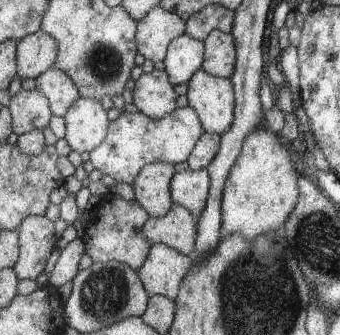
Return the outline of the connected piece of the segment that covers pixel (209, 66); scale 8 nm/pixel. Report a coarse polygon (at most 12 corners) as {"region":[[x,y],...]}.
{"region":[[213,30],[203,43],[203,69],[231,78],[235,37]]}

